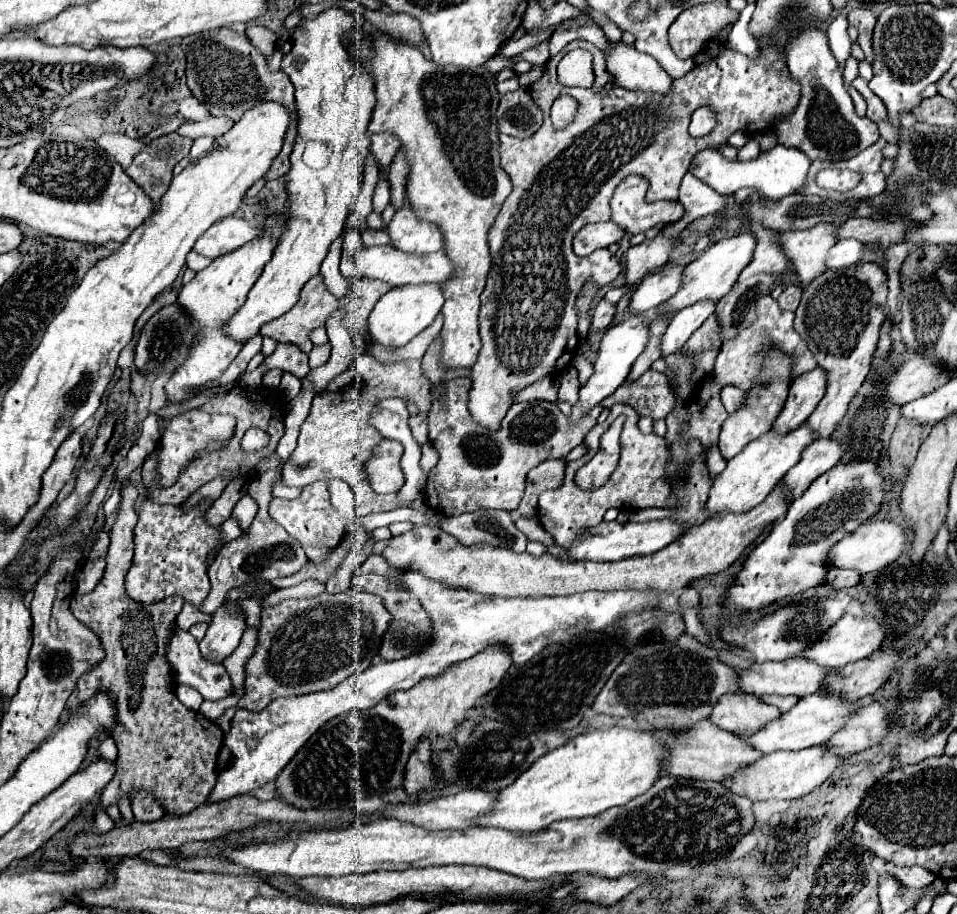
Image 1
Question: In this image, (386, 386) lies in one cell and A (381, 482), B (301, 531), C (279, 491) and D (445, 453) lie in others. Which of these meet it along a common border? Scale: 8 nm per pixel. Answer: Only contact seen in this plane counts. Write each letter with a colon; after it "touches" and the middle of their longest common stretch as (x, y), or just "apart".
A: touches (368, 474)
B: touches (315, 481)
C: touches (289, 486)
D: touches (431, 399)

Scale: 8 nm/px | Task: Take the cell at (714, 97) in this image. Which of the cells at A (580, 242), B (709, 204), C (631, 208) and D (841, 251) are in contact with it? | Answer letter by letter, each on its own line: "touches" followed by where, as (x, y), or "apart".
A: touches (578, 231)
B: touches (680, 185)
C: touches (645, 193)
D: apart

